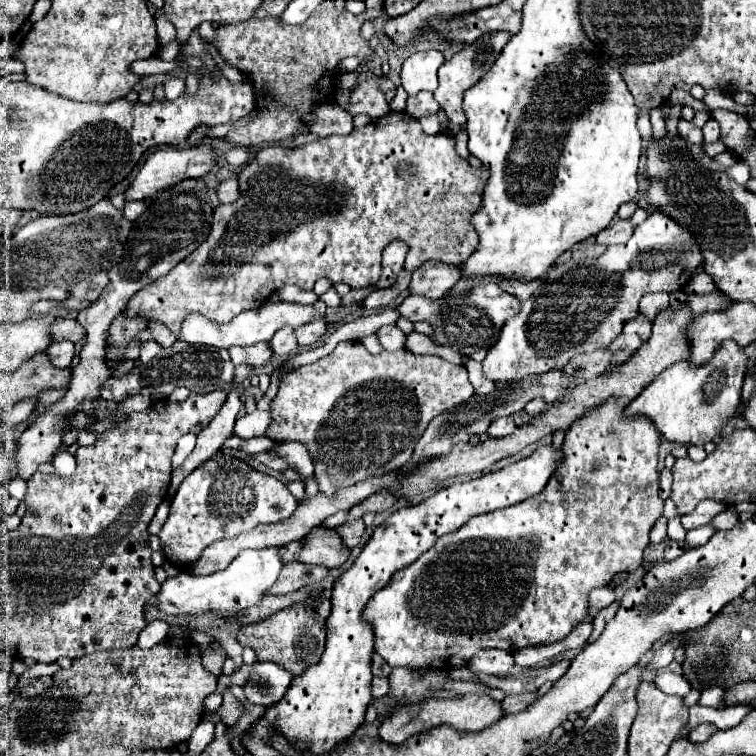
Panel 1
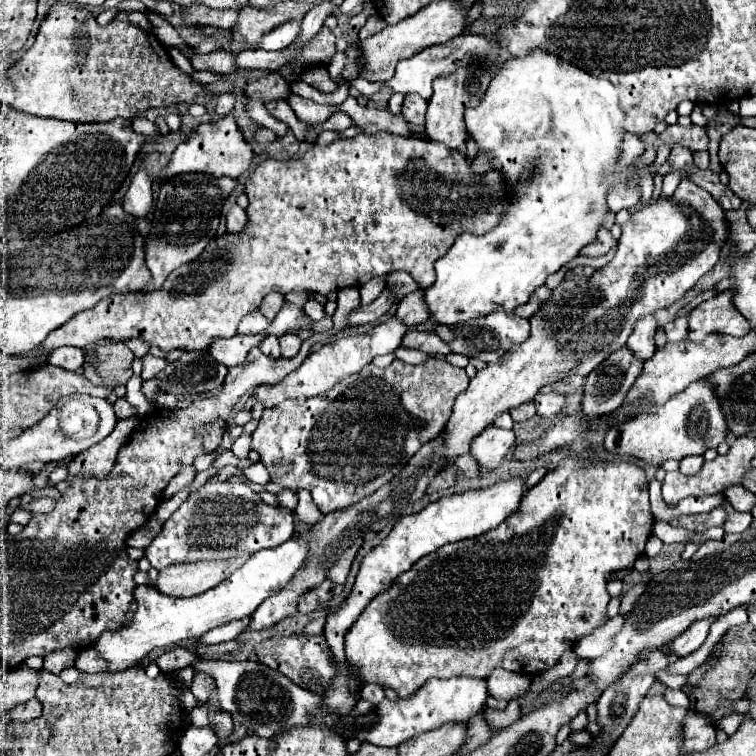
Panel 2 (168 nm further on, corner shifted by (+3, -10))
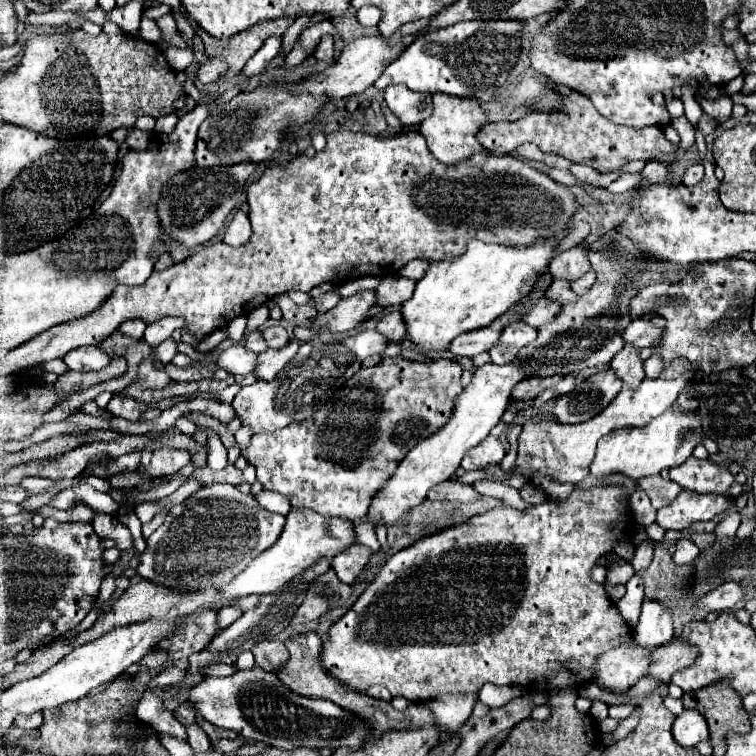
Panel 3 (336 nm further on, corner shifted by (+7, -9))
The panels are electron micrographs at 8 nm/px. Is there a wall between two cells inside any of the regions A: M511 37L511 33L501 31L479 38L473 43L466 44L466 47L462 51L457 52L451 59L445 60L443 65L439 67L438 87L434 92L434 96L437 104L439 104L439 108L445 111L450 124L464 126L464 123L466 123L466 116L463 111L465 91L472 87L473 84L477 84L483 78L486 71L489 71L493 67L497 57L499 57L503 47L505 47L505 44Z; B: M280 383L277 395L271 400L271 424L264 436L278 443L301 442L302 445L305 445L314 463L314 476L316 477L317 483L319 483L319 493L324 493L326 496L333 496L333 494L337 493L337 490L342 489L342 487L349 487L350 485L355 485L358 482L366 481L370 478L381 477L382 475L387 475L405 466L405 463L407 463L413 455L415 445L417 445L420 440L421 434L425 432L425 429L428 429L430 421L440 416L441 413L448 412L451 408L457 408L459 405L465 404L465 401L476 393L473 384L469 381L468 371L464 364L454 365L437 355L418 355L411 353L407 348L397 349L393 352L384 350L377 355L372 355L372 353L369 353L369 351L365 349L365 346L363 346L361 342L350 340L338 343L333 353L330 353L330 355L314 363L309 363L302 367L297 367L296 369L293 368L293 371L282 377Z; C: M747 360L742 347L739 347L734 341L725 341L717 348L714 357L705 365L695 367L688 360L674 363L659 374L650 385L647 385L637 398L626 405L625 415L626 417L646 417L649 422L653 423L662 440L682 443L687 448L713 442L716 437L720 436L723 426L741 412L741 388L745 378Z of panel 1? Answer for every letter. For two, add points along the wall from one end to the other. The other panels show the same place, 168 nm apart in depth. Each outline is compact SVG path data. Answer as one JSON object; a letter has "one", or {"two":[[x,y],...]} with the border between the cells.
{"A":"one","B":"one","C":"one"}

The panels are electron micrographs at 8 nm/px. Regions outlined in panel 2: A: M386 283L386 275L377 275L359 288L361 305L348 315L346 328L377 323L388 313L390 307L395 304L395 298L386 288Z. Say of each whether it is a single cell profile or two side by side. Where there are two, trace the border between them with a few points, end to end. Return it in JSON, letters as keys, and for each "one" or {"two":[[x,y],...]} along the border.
{"A":{"two":[[385,288],[371,302],[361,304]]}}

